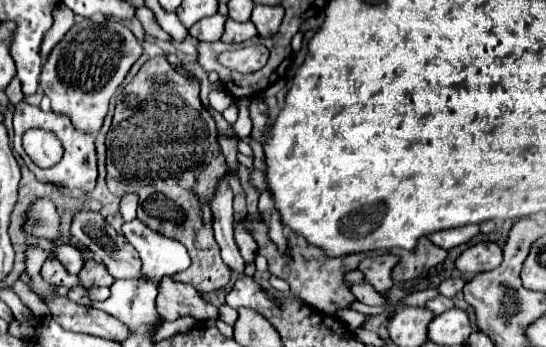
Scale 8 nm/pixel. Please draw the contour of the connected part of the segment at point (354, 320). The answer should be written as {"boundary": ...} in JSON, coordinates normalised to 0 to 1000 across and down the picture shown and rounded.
{"boundary":[[[639,888],[625,893],[625,899],[617,905],[617,916],[625,916],[625,928],[639,934],[639,939],[643,939],[643,951],[654,951],[654,945],[658,945],[658,934],[665,934],[665,928],[672,922],[672,911],[668,911],[668,905],[658,905],[658,899],[639,893]]]}

